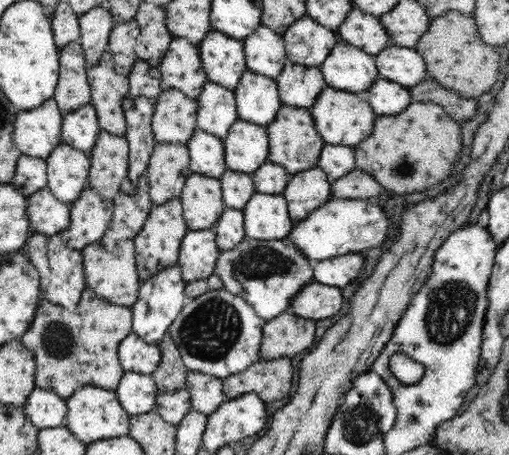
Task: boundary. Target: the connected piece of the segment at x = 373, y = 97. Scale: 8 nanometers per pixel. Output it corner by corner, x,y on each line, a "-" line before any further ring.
378,78
362,97
378,117
398,115
413,101
408,88
386,78

